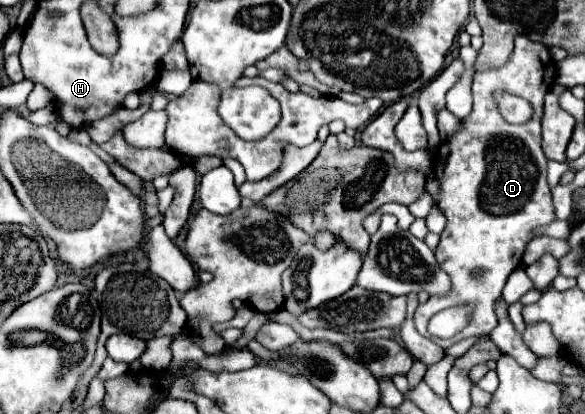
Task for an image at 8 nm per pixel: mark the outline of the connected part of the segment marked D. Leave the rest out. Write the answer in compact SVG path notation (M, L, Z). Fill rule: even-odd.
M525 35L515 37L515 49L509 57L509 61L497 69L487 69L481 73L475 73L473 79L473 111L461 121L461 131L457 131L451 139L441 143L441 147L435 153L435 175L441 185L441 195L437 201L437 207L447 217L447 225L441 233L441 241L435 249L435 259L439 267L449 275L451 289L443 297L431 297L425 305L419 305L415 311L415 327L417 331L435 341L439 347L447 349L461 339L467 337L479 337L489 335L493 327L497 325L497 317L493 313L493 305L497 297L501 297L503 285L507 277L521 265L523 251L527 243L531 241L533 229L547 225L555 221L553 205L551 205L551 191L547 185L547 157L541 149L541 117L543 117L544 97L555 84L556 64L551 59L549 49L539 42L532 41ZM495 93L511 93L517 97L527 99L535 113L529 123L523 125L511 125L505 123L503 115L499 113ZM455 305L473 305L473 317L469 327L463 329L463 333L455 335L453 339L437 339L429 335L427 323L429 319L445 307Z

